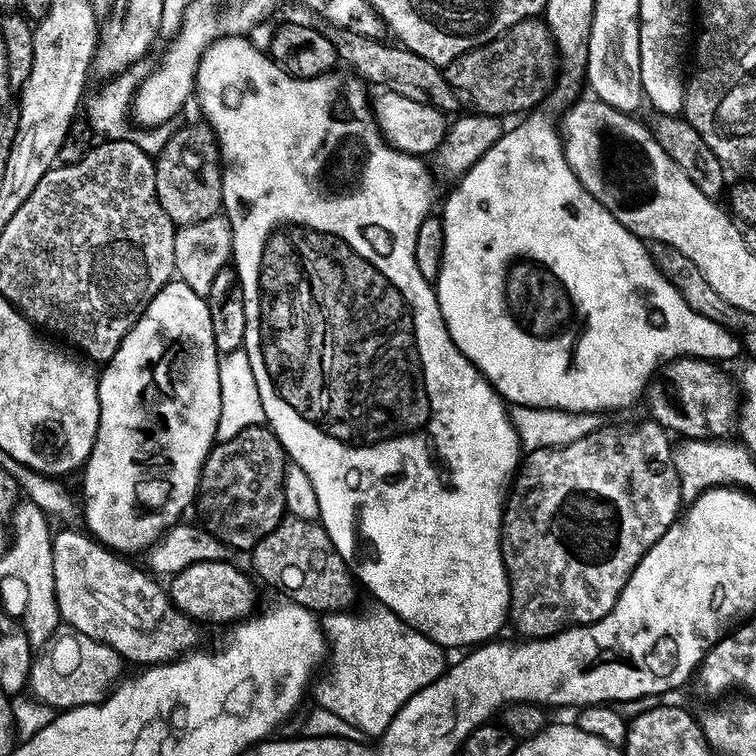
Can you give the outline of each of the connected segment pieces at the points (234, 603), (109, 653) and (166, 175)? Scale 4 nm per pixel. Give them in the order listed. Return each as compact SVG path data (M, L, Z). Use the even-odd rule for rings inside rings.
M227 559L195 562L194 565L186 566L180 573L173 575L166 584L172 605L191 620L205 620L208 624L231 625L253 615L257 607L256 588L252 585L253 577L230 563Z
M60 630L33 659L27 691L31 699L48 704L53 710L81 708L104 699L121 679L122 666L123 657L112 647L71 630Z
M207 122L200 124L184 124L177 132L169 135L166 146L155 157L156 166L156 193L162 210L177 226L204 222L206 218L217 215L221 211L224 199L222 198L222 174L220 173L220 147L216 141L214 130Z

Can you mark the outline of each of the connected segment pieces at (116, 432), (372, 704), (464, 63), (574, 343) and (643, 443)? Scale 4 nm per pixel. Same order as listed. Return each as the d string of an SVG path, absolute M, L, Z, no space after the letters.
M178 278L168 281L162 290L146 306L146 310L138 318L138 322L128 331L126 338L118 346L118 350L112 359L103 365L99 373L100 381L100 421L96 431L96 441L88 461L84 463L82 475L84 475L84 504L82 500L82 524L90 533L92 539L99 540L105 548L111 548L117 554L132 554L128 552L143 553L161 539L171 525L181 519L180 516L188 507L193 507L197 499L197 488L200 485L200 472L203 470L204 460L211 451L216 440L218 430L218 414L222 410L222 394L218 382L218 370L220 369L220 356L214 346L214 329L210 327L210 310L205 297L194 294L190 286L186 286Z
M379 602L370 604L362 614L350 610L325 613L321 617L321 628L326 637L328 655L324 674L313 683L313 703L361 731L364 736L378 738L389 728L398 710L419 690L425 689L447 671L445 649L406 621L398 618L392 610Z
M529 18L510 26L501 35L487 44L480 44L477 48L472 48L469 52L464 52L461 56L455 56L443 69L446 82L457 93L461 101L473 113L481 116L495 116L505 118L511 112L527 113L529 110L540 106L544 100L544 95L551 90L552 84L558 80L558 53L556 41L553 40L548 25L540 18Z
M540 110L529 111L521 120L524 121L522 121L521 124L514 125L513 128L509 127L504 135L498 138L498 142L494 142L494 146L490 146L490 150L486 150L486 152L474 162L474 166L470 166L464 172L463 176L459 177L459 179L453 183L456 185L453 186L452 193L444 200L444 212L442 211L442 227L444 230L442 266L440 267L438 278L434 282L438 306L442 310L442 318L446 322L446 330L450 334L454 346L458 346L460 353L487 378L489 384L495 388L496 393L507 401L509 405L521 404L522 406L534 406L535 408L557 408L558 410L566 410L567 412L598 412L607 414L607 412L614 411L615 408L630 407L639 396L641 399L641 397L645 395L646 389L648 385L651 384L652 378L656 375L658 369L667 364L670 360L679 360L681 356L697 356L700 360L725 362L724 360L732 360L739 352L742 352L742 344L738 339L737 333L733 332L731 328L725 328L724 325L695 312L686 302L686 298L682 298L682 294L679 290L661 274L658 265L652 261L652 253L649 245L645 243L641 237L635 236L629 228L622 226L622 222L618 222L614 218L614 214L610 214L610 210L606 210L606 206L602 206L602 202L598 202L598 198L594 198L594 194L590 194L582 186L582 182L578 182L574 170L570 170L570 166L564 158L564 146L557 125L553 123L553 121L551 124L551 122L540 113Z
M645 418L645 420L636 420L636 421L634 421L634 422L633 422L633 424L608 424L608 423L605 423L605 424L604 424L604 425L603 425L603 426L601 426L601 428L599 428L599 429L598 429L598 430L594 430L594 434L586 434L586 438L578 438L578 442L570 442L570 443L569 443L569 444L567 444L567 445L566 445L566 446L562 446L562 447L561 447L561 448L543 448L543 449L542 449L542 450L534 450L534 451L533 451L533 452L529 452L529 453L527 453L527 455L525 455L525 456L524 456L524 457L523 457L523 460L522 460L522 463L521 463L521 465L520 465L520 467L519 467L519 469L518 469L518 471L517 471L517 473L516 473L516 475L515 475L515 477L514 477L514 479L513 479L513 481L512 481L512 483L511 483L511 485L510 485L510 491L509 491L509 493L508 493L508 495L507 495L507 497L506 497L506 499L505 499L505 502L504 502L504 517L502 517L502 519L501 519L501 520L500 520L500 549L501 549L501 550L502 550L502 558L503 558L503 559L504 559L504 569L505 569L505 570L506 570L506 574L507 574L507 575L508 575L508 615L509 615L509 617L510 617L510 624L513 624L513 626L514 626L514 627L516 627L516 628L517 628L517 630L518 630L518 631L520 631L520 632L521 632L521 634L522 634L522 635L521 635L521 637L524 637L524 638L531 638L531 639L534 639L534 640L543 640L543 639L544 639L544 637L545 637L545 636L556 636L556 635L558 635L558 633L560 633L560 632L564 632L564 631L565 631L565 630L567 630L567 629L568 629L568 628L579 628L579 627L580 627L580 625L582 625L582 624L593 624L593 623L594 623L594 622L598 622L598 621L599 621L599 620L601 620L601 619L602 619L602 618L606 618L606 614L610 614L610 610L611 610L611 609L612 609L612 607L613 607L613 606L614 606L614 602L618 602L618 594L622 594L622 590L623 590L623 589L624 589L624 587L625 587L625 586L626 586L626 582L627 582L627 581L628 581L628 579L629 579L629 578L630 578L630 574L634 574L634 570L635 570L635 569L636 569L636 567L637 567L637 566L638 566L638 562L642 562L642 558L643 558L643 557L644 557L644 555L646 555L646 553L648 553L648 551L649 551L649 550L650 550L650 546L654 546L654 545L655 545L655 544L656 544L656 543L657 543L657 542L658 542L658 538L662 538L662 534L666 534L666 530L667 530L667 529L668 529L668 527L669 527L669 526L670 526L670 525L672 525L672 523L673 523L673 522L674 522L674 521L676 521L676 519L677 519L677 518L678 518L678 517L679 517L679 516L680 516L680 515L681 515L681 512L682 512L682 501L681 501L681 498L680 498L680 479L679 479L679 478L678 478L678 470L677 470L677 469L676 469L676 467L675 467L675 466L674 466L674 458L673 458L673 457L672 457L672 454L673 454L673 451L674 451L674 444L673 444L673 441L671 441L671 442L670 442L670 441L668 441L668 439L670 439L670 436L669 436L669 433L668 433L668 432L667 432L667 431L666 431L666 430L665 430L665 429L664 429L664 428L663 428L663 427L662 427L662 425L660 425L660 424L658 424L658 423L656 423L656 421L655 421L655 420L653 420L653 419L651 419L651 418Z

